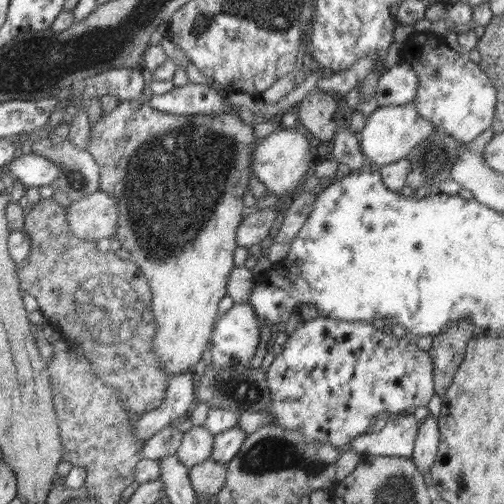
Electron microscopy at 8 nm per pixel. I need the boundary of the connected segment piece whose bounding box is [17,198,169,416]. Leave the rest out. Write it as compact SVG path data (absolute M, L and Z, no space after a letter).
M52 198L40 199L25 216L24 231L29 234L31 239L31 251L24 261L17 264L17 277L21 282L21 290L24 294L34 296L36 298L40 312L43 312L48 322L53 326L54 330L58 330L62 335L62 339L72 338L78 345L83 345L87 351L84 356L89 360L89 365L100 377L105 385L115 388L118 396L121 398L123 405L136 416L145 412L154 410L165 397L168 386L169 376L159 361L159 356L155 353L153 340L155 337L155 321L151 316L151 290L145 275L134 260L124 261L118 257L114 251L100 251L97 247L97 241L88 241L78 238L72 231L67 219L67 208L54 201Z

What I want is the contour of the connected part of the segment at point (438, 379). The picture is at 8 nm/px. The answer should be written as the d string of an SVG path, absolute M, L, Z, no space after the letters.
M460 320L452 322L452 326L433 336L429 353L433 360L435 394L444 396L452 384L453 376L462 365L467 342L477 333L476 326L470 324L468 320Z

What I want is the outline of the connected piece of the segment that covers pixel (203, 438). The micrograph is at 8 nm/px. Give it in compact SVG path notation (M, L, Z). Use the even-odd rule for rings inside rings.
M194 425L183 433L178 447L178 460L188 468L211 458L214 435L202 425Z

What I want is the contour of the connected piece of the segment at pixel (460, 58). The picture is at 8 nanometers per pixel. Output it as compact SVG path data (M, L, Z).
M429 31L414 32L402 49L401 63L410 66L418 78L413 104L426 122L462 143L472 142L492 126L496 114L496 89L479 64L450 48L443 36Z

